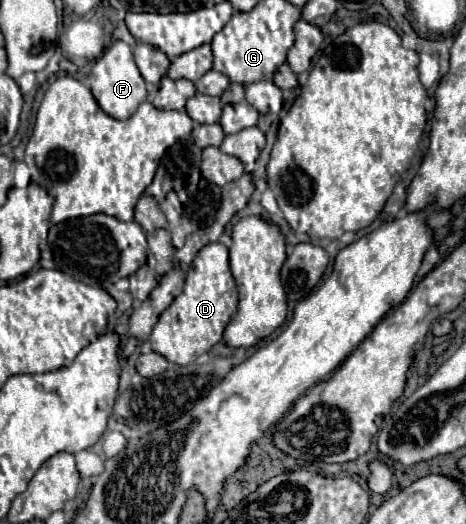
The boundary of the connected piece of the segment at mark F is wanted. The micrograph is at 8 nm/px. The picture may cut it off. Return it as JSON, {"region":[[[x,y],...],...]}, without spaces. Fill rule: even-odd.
{"region":[[[113,42],[105,50],[105,54],[95,62],[87,80],[89,80],[89,88],[91,88],[97,104],[101,106],[101,110],[117,120],[127,120],[129,116],[133,116],[135,110],[139,108],[139,104],[147,96],[145,80],[143,80],[143,76],[139,76],[139,68],[135,68],[133,50],[125,42]]]}

